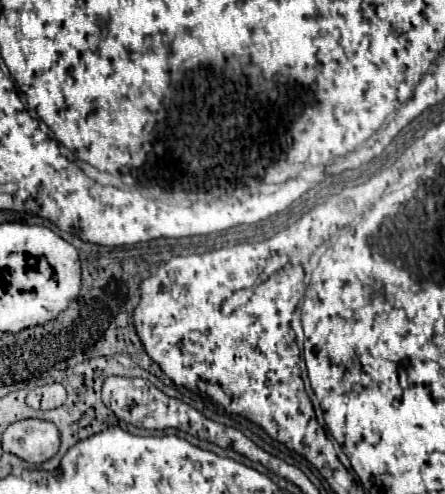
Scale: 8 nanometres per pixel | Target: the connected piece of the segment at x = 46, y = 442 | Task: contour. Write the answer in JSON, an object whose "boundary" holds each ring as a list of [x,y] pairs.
{"boundary":[[[28,418],[6,428],[2,436],[2,446],[6,452],[26,462],[40,464],[50,460],[58,452],[60,432],[50,420]]]}

